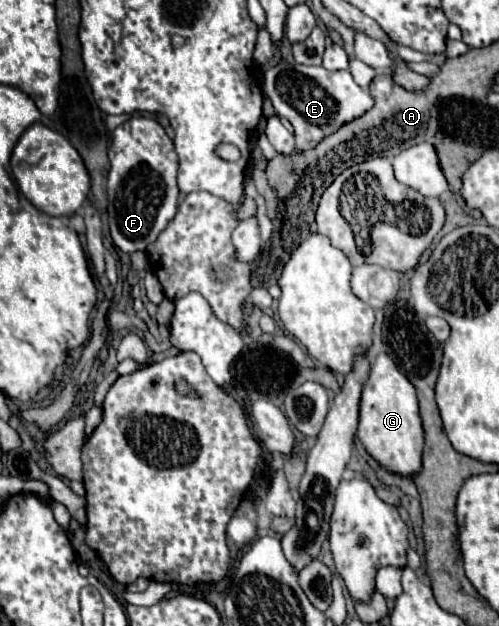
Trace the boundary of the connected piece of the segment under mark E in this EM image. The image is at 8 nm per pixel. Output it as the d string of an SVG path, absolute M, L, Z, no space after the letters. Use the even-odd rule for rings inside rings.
M281 61L265 73L263 93L271 99L275 113L289 119L295 131L295 149L299 153L313 149L323 137L329 137L347 121L361 117L373 107L373 97L369 91L361 89L349 71L329 71L323 67L289 65Z

